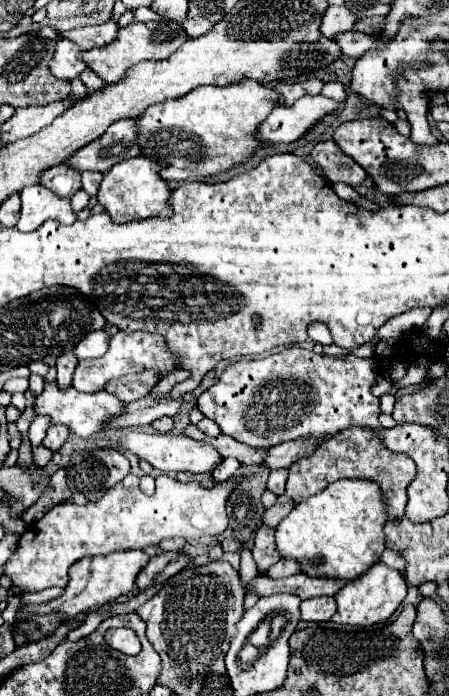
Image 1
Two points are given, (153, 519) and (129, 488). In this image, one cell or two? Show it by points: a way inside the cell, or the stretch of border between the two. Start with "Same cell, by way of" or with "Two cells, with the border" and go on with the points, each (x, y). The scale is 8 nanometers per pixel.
Same cell, by way of (144, 502)

